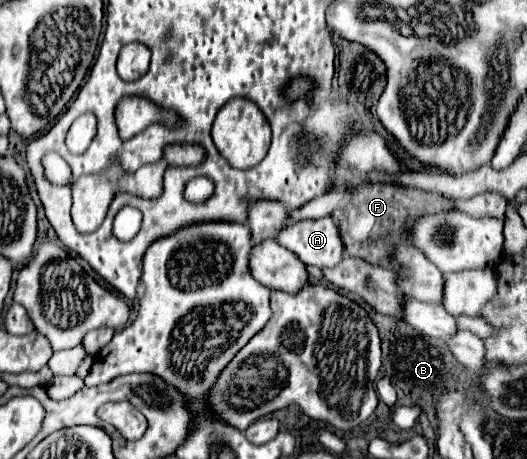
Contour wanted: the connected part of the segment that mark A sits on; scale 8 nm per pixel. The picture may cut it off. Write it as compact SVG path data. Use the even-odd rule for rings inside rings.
M330 216L318 220L300 220L290 224L290 228L282 228L280 244L296 256L304 264L312 264L318 268L330 268L342 260L342 240L338 236L338 226Z

